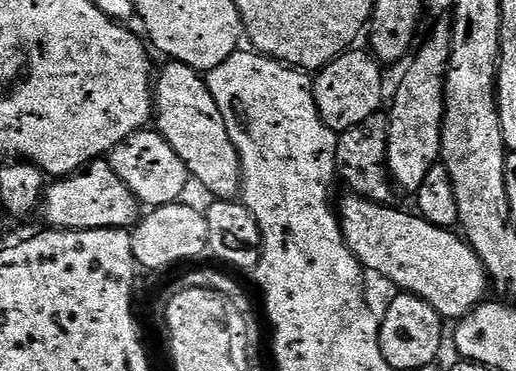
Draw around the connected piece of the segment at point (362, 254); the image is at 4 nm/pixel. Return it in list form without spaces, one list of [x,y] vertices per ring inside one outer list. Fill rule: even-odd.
[[[347,193],[340,203],[338,200],[337,214],[339,227],[349,249],[368,272],[376,271],[381,278],[388,279],[393,286],[399,287],[395,289],[400,292],[423,299],[444,320],[458,321],[488,298],[487,270],[483,268],[483,262],[462,234],[445,227],[435,227],[429,221],[419,218],[418,214],[411,212],[410,215],[407,211],[398,211],[395,205],[375,203],[354,193]]]

